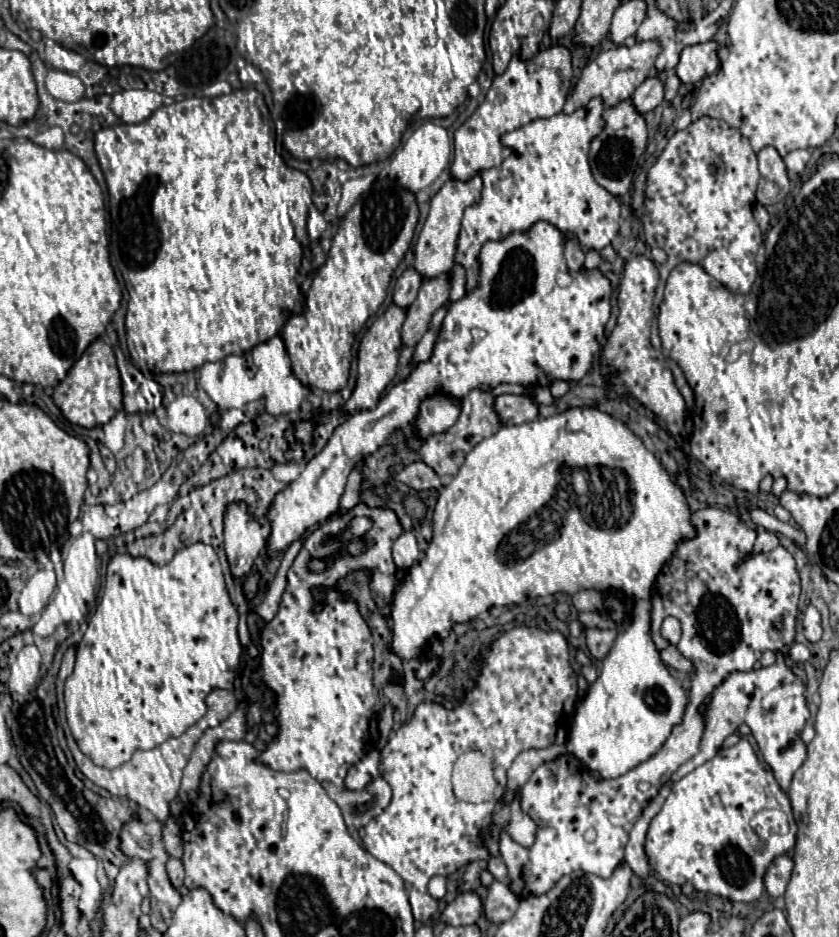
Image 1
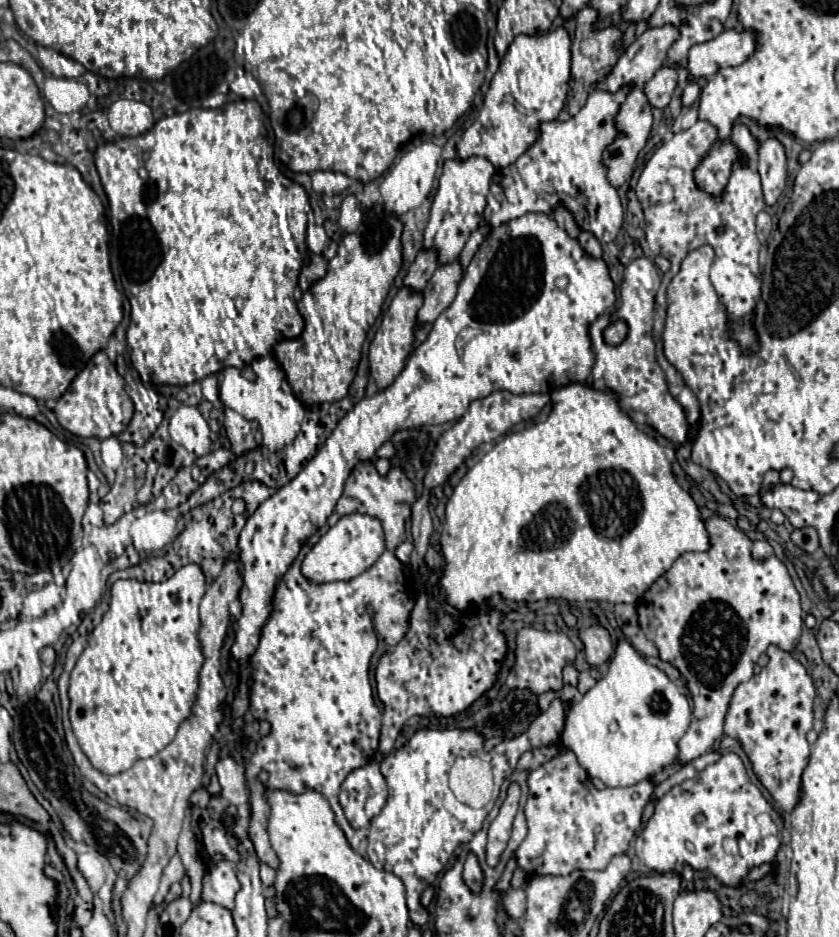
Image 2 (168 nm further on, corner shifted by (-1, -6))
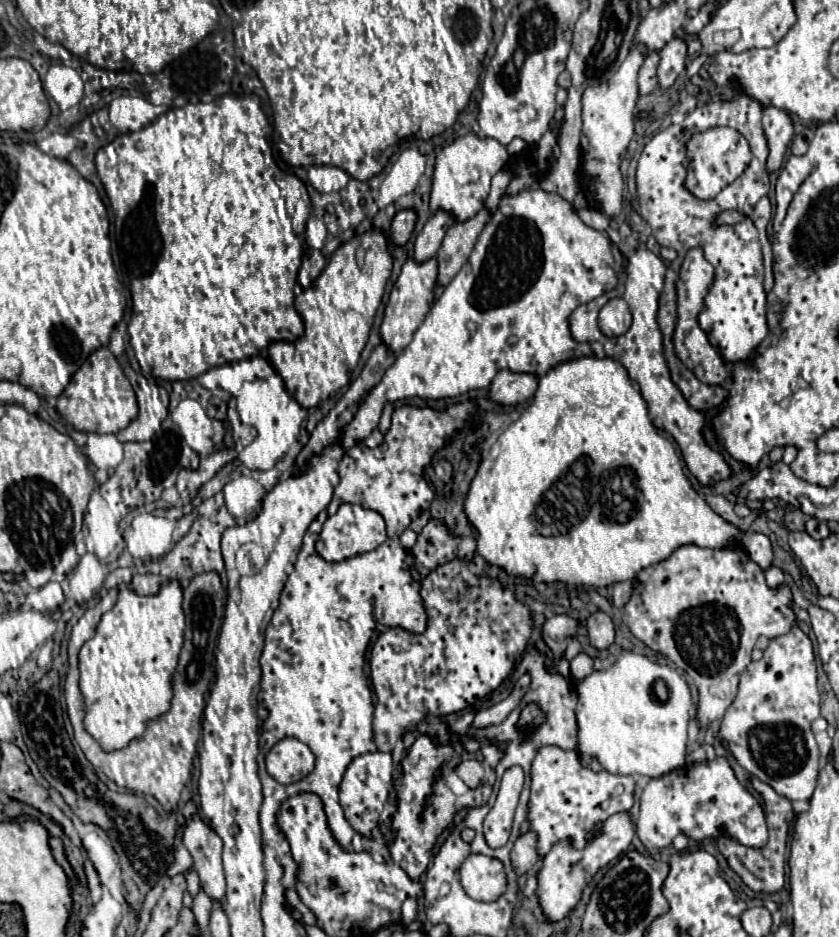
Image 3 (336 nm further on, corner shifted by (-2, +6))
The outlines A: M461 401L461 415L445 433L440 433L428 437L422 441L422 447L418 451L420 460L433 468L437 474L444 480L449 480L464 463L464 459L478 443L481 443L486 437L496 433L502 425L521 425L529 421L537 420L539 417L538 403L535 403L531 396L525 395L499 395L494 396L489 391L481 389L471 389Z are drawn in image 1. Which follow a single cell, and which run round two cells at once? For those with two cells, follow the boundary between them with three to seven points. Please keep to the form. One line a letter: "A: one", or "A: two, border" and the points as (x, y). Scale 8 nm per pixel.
A: two, border (495, 397), (492, 402), (492, 408), (502, 424)

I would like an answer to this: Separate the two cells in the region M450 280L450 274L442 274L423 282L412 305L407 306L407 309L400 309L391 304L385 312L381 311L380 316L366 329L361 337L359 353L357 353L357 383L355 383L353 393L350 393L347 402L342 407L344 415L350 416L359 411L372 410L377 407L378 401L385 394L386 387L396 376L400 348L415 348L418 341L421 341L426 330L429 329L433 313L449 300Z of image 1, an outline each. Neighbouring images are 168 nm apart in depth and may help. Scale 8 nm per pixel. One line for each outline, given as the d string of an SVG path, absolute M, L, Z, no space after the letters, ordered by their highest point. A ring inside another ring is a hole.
M442 274L423 282L412 305L407 306L400 331L401 346L415 348L429 329L433 313L449 300L450 274Z
M391 304L385 312L381 311L379 315L361 337L359 353L357 353L357 383L355 383L353 393L350 393L347 402L342 407L346 416L357 414L362 410L375 409L378 401L384 396L386 387L396 376L399 351L402 347L400 331L406 317L406 309L400 309Z

